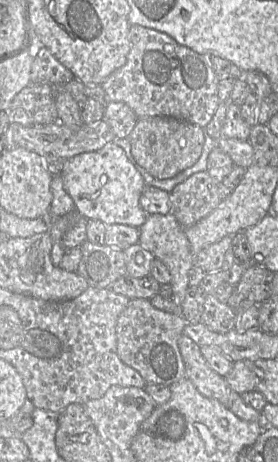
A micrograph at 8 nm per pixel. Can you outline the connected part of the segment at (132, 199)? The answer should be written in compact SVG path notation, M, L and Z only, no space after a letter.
M114 142L100 150L72 157L65 163L60 175L76 211L88 220L99 220L107 226L123 224L140 228L149 217L140 206L140 196L147 187L144 179L125 151Z

